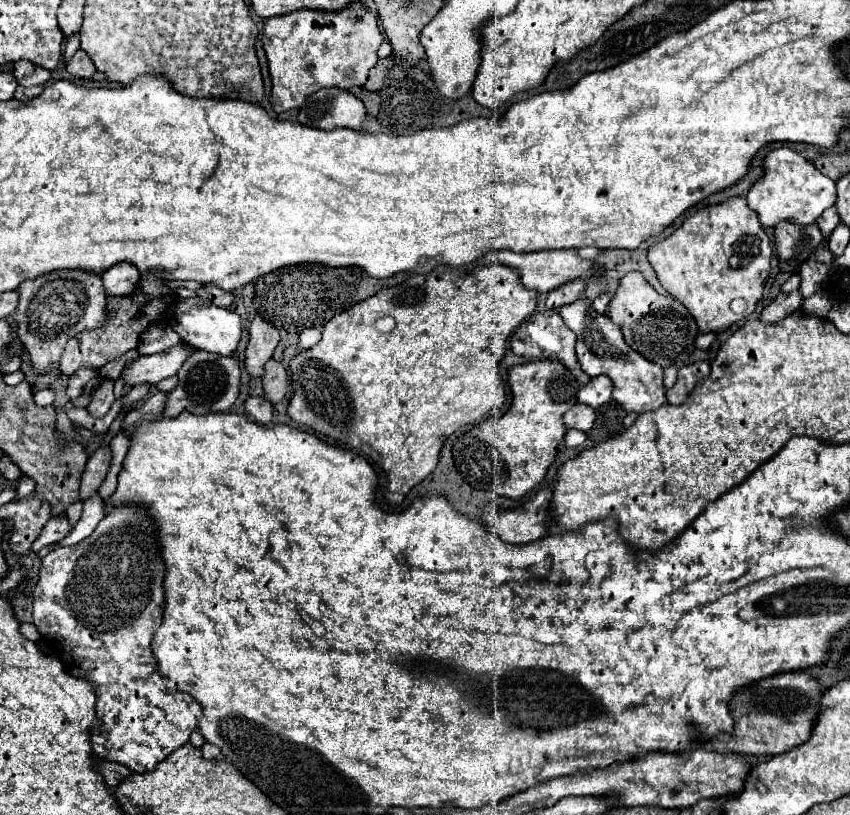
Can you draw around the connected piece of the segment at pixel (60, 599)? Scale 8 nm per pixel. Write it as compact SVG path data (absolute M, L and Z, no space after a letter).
M120 505L106 513L94 533L72 547L58 547L42 559L40 577L34 587L34 625L44 645L64 663L74 677L90 679L96 691L96 717L100 727L92 731L94 753L100 759L122 763L134 773L146 773L164 761L172 751L188 743L190 733L198 725L202 707L192 695L178 691L158 671L150 641L164 615L164 573L166 565L160 553L158 527L142 509Z

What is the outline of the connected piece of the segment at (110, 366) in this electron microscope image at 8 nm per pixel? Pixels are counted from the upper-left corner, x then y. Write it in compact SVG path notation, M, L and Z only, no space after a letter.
M133 349L125 353L119 358L116 358L110 362L108 362L104 367L102 367L99 371L99 376L101 379L110 378L116 380L120 373L122 372L126 362L129 359L135 359L139 356L139 352L137 349Z

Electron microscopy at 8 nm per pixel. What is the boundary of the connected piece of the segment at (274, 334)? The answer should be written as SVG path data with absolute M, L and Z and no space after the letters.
M254 317L250 323L250 341L246 347L246 359L244 367L250 373L250 377L262 377L264 365L272 357L276 345L278 345L278 331L270 323L264 323L264 319Z

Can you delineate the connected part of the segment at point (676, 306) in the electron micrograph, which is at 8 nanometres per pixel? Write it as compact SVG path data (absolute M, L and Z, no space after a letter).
M628 273L622 279L616 295L608 305L608 317L622 329L626 343L634 351L660 367L680 367L696 349L694 339L698 337L698 327L688 309L680 301L656 293L640 273Z

